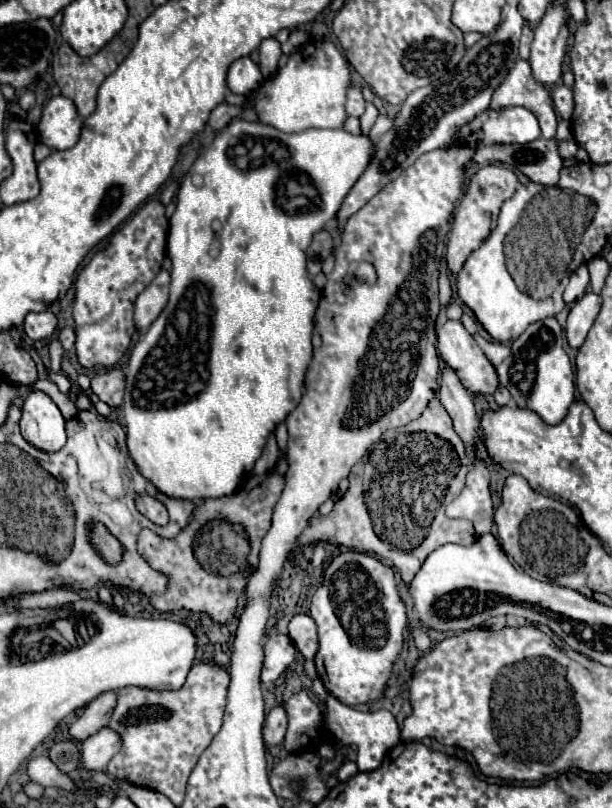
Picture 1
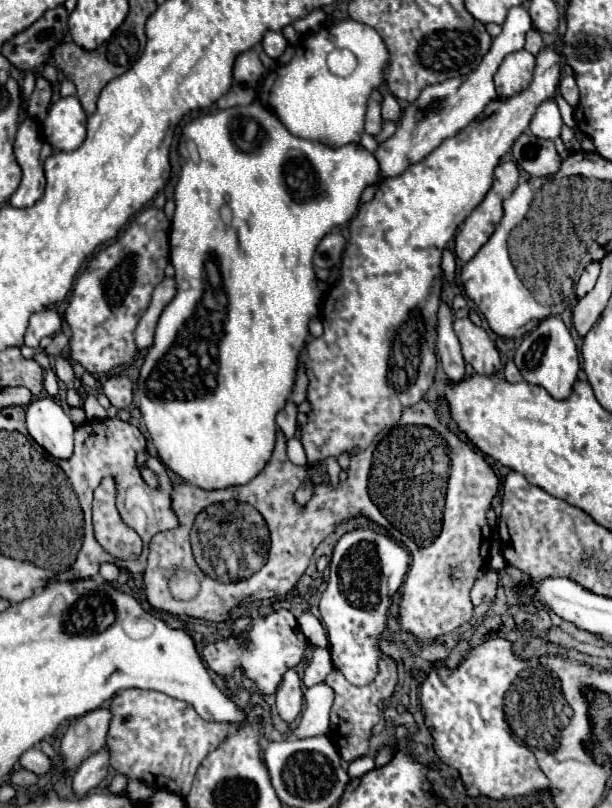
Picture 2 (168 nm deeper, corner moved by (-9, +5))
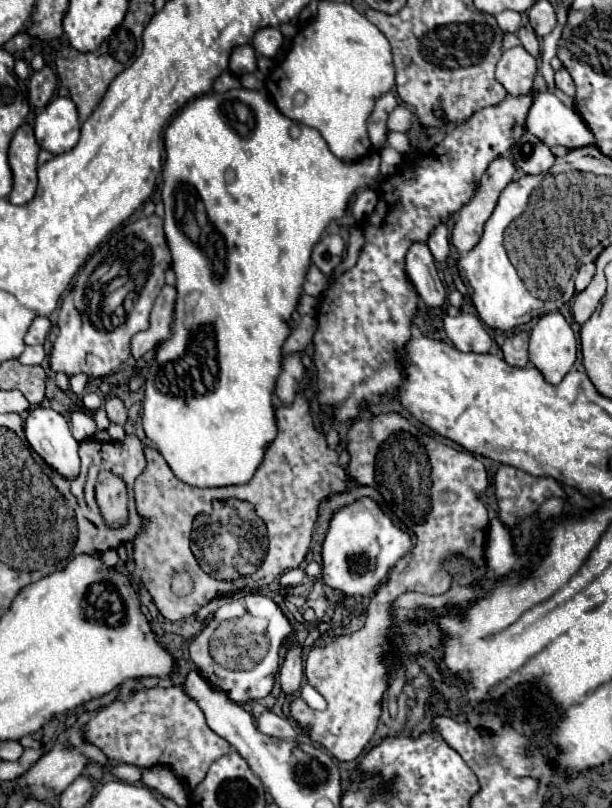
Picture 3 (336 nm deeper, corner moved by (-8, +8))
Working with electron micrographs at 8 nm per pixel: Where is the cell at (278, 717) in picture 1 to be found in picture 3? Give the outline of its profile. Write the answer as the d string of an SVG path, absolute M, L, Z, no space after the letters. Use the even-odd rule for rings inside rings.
M293 641L287 645L285 661L279 669L279 683L283 693L295 693L301 687L301 677L303 677L303 647L301 643Z

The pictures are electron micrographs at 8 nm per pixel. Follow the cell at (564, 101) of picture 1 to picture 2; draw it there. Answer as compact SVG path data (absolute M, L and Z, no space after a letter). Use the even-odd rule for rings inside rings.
M564 76L564 78L560 80L560 94L562 94L562 98L564 98L570 106L576 106L576 104L578 104L578 86L576 86L574 76Z

